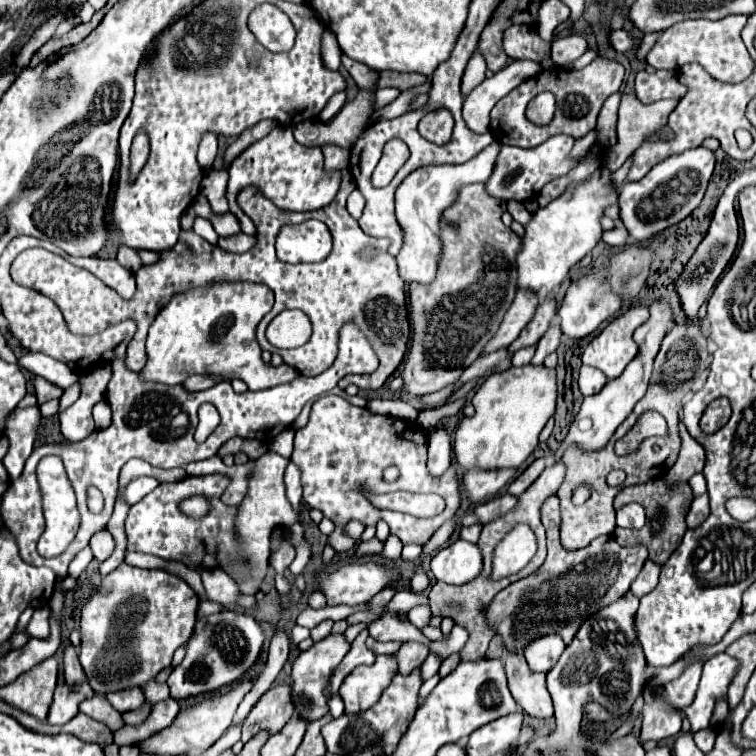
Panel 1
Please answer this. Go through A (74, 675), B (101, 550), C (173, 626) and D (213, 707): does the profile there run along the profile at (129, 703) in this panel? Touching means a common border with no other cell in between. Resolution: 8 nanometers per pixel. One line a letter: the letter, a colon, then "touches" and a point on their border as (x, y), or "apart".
A: apart
B: apart
C: touches (123, 689)
D: apart

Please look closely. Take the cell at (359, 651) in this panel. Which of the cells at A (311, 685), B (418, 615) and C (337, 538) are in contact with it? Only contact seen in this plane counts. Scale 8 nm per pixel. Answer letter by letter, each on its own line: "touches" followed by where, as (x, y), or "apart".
A: touches (332, 671)
B: apart
C: apart

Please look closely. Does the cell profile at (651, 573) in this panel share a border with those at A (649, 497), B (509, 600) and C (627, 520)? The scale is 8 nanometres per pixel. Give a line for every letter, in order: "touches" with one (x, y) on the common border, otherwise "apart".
A: touches (654, 562)
B: touches (638, 574)
C: apart

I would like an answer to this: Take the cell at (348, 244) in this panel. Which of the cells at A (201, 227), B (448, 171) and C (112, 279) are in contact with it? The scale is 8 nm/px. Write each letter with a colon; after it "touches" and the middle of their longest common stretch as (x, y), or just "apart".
A: touches (203, 238)
B: touches (398, 271)
C: touches (89, 272)

